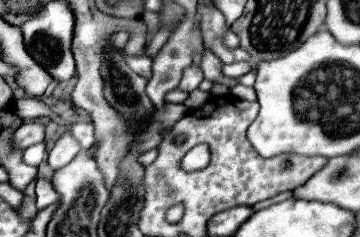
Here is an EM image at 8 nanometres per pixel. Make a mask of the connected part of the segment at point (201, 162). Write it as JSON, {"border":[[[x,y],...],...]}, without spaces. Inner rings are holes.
{"border":[[[199,144],[195,146],[193,150],[189,150],[189,154],[181,160],[181,168],[187,170],[187,172],[193,172],[193,170],[203,170],[207,168],[209,164],[209,148],[205,144]]]}

